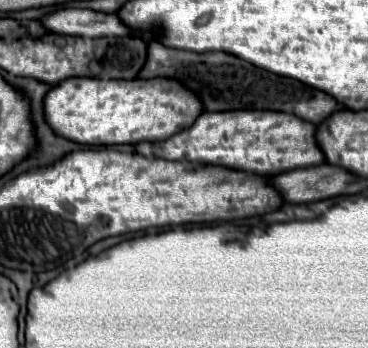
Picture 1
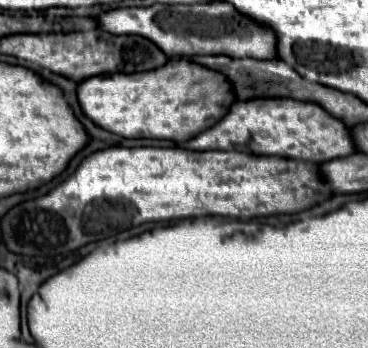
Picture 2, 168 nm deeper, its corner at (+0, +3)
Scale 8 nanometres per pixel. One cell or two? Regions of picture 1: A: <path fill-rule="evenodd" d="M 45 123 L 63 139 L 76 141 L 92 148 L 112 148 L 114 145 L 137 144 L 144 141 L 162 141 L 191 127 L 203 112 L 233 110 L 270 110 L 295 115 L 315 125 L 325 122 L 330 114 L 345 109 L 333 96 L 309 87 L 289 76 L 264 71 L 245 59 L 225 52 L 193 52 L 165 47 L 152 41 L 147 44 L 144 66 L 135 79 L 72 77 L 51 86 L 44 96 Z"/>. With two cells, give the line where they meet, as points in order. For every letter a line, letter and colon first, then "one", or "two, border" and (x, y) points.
A: two, border (137, 78), (172, 78), (184, 85), (195, 95), (203, 111)

